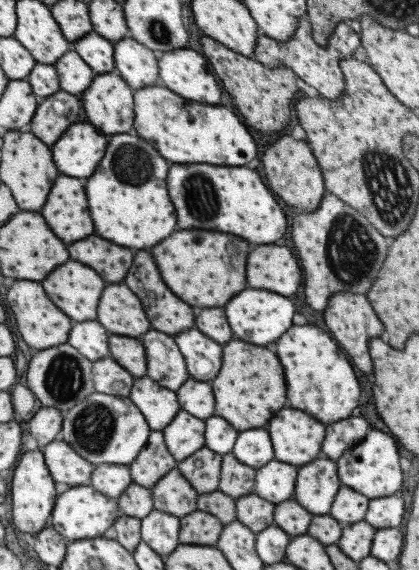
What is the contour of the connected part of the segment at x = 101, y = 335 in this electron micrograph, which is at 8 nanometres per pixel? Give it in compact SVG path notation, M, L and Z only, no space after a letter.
M97 321L73 323L67 343L90 362L105 358L109 353L108 333Z

